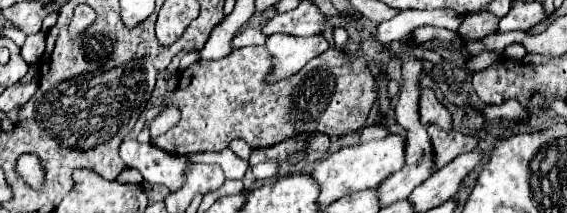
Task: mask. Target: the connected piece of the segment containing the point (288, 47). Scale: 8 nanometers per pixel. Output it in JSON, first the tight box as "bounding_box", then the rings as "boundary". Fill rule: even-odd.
{"bounding_box":[265,33,329,83],"boundary":[[[283,33],[271,35],[265,43],[265,49],[273,59],[273,67],[265,83],[277,83],[295,75],[295,71],[299,71],[313,57],[327,51],[327,47],[329,43],[323,35],[313,37],[291,37]]]}

